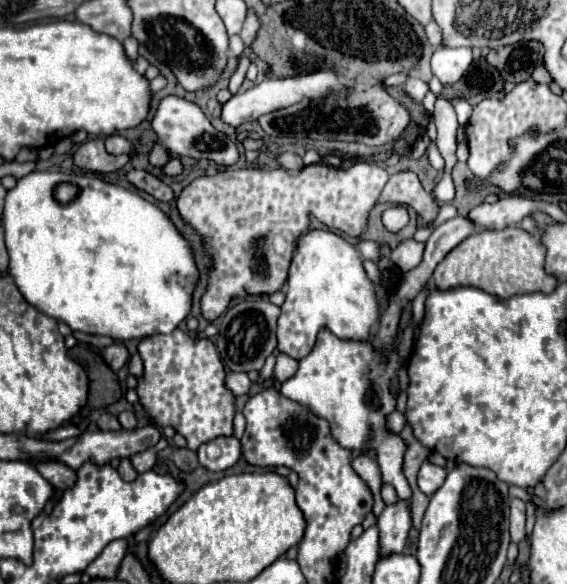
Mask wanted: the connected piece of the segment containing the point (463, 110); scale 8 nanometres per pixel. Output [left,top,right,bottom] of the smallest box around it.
[457,98,473,126]

